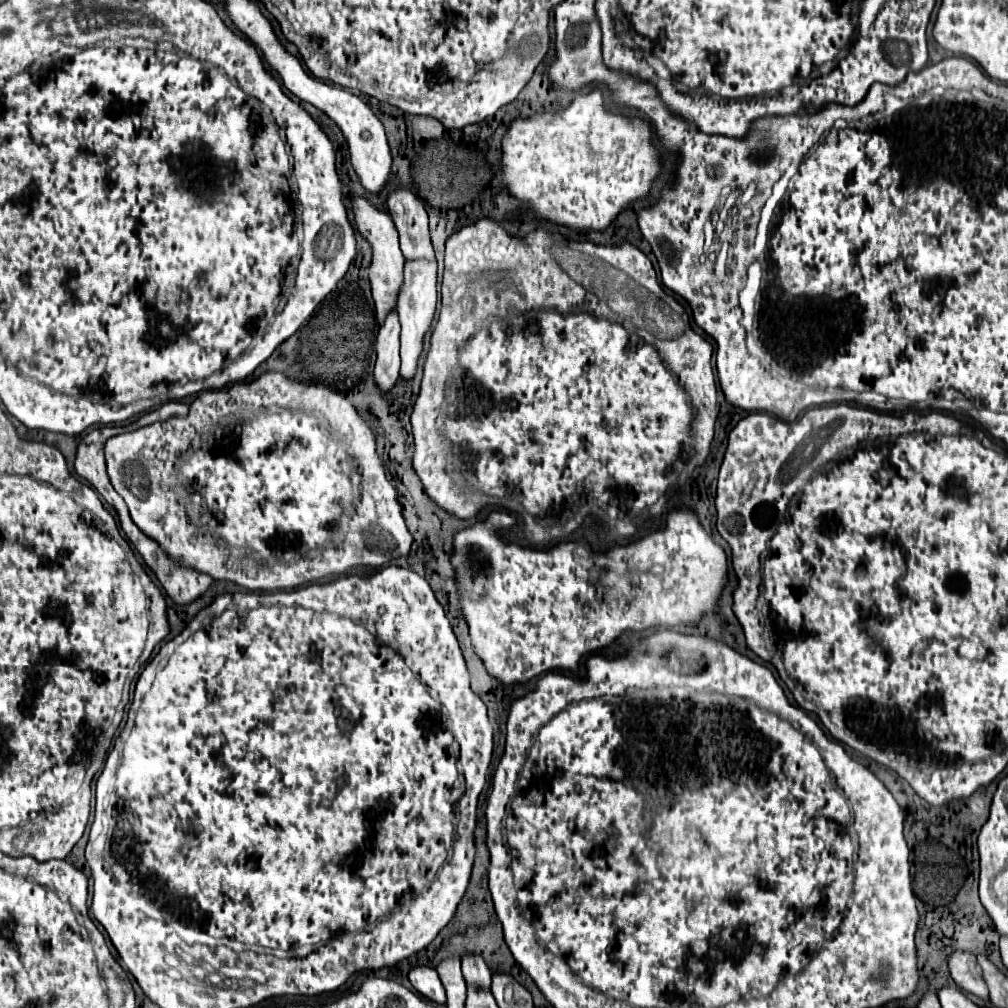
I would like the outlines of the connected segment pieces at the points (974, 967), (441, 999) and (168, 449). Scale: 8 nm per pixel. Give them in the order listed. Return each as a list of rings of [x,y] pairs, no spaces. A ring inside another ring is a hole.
[[[954,950],[948,956],[948,970],[952,980],[966,992],[972,992],[988,1000],[988,988],[982,978],[982,968],[976,962],[976,956],[966,950]]]
[[[414,966],[410,972],[408,972],[408,980],[410,984],[428,1000],[434,1000],[438,1004],[444,1004],[446,1002],[446,994],[444,994],[444,988],[442,988],[442,982],[436,974],[434,968],[430,966]]]
[[[266,372],[255,380],[238,382],[224,390],[206,390],[196,400],[190,404],[190,412],[186,418],[168,418],[166,422],[156,422],[156,424],[144,426],[136,432],[112,436],[104,444],[106,472],[108,472],[108,478],[114,486],[114,490],[124,498],[134,524],[148,538],[158,542],[170,560],[174,560],[176,564],[180,564],[184,568],[194,568],[194,570],[206,572],[214,580],[230,580],[252,592],[276,592],[276,590],[286,590],[286,588],[300,588],[300,586],[316,582],[324,576],[341,574],[358,566],[374,569],[388,566],[392,560],[398,560],[398,558],[410,554],[414,538],[402,516],[402,506],[398,502],[396,488],[388,482],[386,468],[376,454],[376,436],[366,426],[366,422],[358,416],[354,404],[348,400],[346,395],[326,388],[326,386],[288,380],[282,372]]]

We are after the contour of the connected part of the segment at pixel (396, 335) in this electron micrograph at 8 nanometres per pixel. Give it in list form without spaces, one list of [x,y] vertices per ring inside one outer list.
[[[390,312],[380,326],[380,332],[376,336],[376,368],[374,378],[380,390],[390,390],[398,376],[400,376],[400,320],[398,312]]]

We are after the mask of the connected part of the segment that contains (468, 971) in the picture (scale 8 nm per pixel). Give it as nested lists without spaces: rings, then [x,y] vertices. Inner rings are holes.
[[[466,952],[462,956],[462,974],[468,984],[478,984],[478,986],[486,986],[486,988],[490,986],[492,972],[480,954]]]

